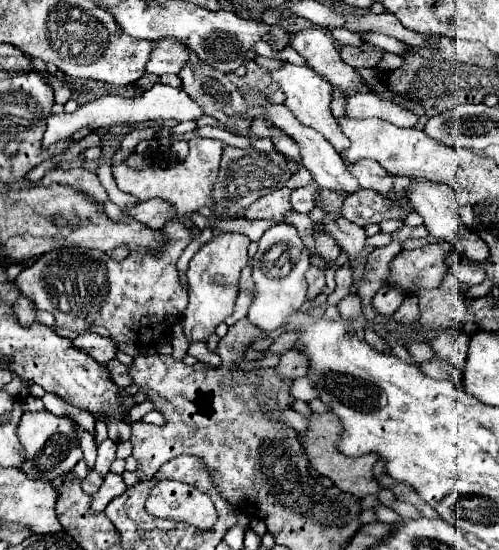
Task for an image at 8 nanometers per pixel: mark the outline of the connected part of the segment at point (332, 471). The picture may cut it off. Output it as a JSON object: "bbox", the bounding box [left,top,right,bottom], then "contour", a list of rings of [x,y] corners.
{"bbox":[300,412,382,498],"contour":[[[326,412],[326,414],[310,414],[308,416],[308,430],[304,434],[300,434],[300,444],[308,456],[310,466],[318,474],[330,478],[342,492],[350,492],[358,498],[364,498],[368,494],[376,494],[378,490],[382,490],[372,476],[372,466],[376,464],[378,456],[376,454],[364,454],[360,458],[348,458],[348,456],[336,452],[334,444],[336,444],[336,438],[340,432],[342,432],[342,426],[334,414]]]}

